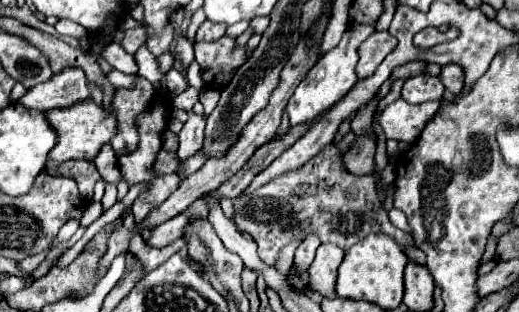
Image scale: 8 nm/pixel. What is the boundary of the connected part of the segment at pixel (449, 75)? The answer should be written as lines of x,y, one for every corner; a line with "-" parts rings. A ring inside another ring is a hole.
452,63
444,65
442,73
440,73
440,79
442,79
442,83
444,83
444,87
450,95
458,95
464,87
464,69
456,63
454,65

